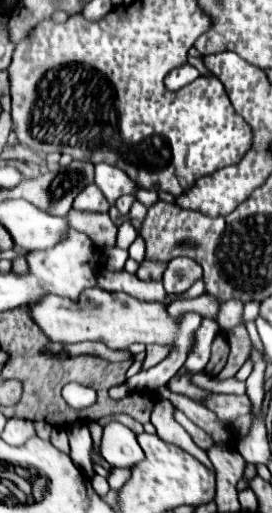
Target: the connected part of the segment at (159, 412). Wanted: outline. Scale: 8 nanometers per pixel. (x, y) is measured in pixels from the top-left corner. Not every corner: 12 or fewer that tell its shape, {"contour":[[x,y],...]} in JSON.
{"contour":[[157,401],[152,424],[164,442],[180,446],[212,468],[206,452],[174,420],[175,407]]}

